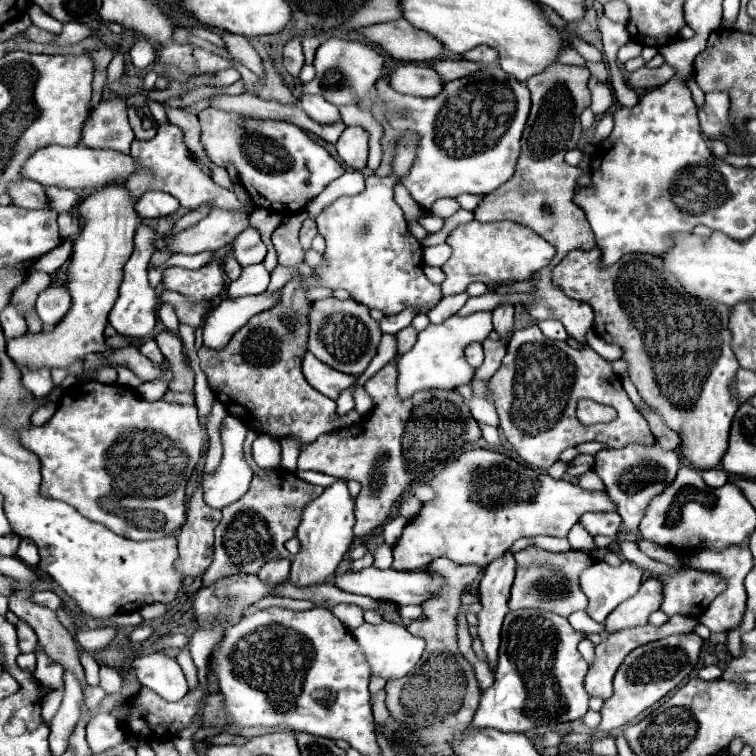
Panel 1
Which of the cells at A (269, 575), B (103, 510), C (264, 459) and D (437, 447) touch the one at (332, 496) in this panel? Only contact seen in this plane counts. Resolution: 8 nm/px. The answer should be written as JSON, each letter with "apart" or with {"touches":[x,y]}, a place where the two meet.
{"A":{"touches":[289,570]},"B":"apart","C":"apart","D":{"touches":[355,519]}}

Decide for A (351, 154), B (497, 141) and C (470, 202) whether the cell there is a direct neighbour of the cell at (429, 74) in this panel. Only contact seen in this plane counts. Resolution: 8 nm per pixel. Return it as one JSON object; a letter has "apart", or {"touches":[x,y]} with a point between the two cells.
{"A":"apart","B":{"touches":[410,94]},"C":"apart"}

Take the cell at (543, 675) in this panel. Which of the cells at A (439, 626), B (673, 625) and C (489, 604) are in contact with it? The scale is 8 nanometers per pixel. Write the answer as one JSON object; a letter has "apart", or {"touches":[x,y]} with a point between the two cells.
{"A":{"touches":[476,708]},"B":{"touches":[583,682]},"C":{"touches":[499,641]}}

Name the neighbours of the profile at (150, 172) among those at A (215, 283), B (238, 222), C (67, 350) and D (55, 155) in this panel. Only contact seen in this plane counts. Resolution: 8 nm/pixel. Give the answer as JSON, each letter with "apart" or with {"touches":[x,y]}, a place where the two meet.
{"A":"apart","B":{"touches":[231,209]},"C":{"touches":[129,191]},"D":{"touches":[135,167]}}

